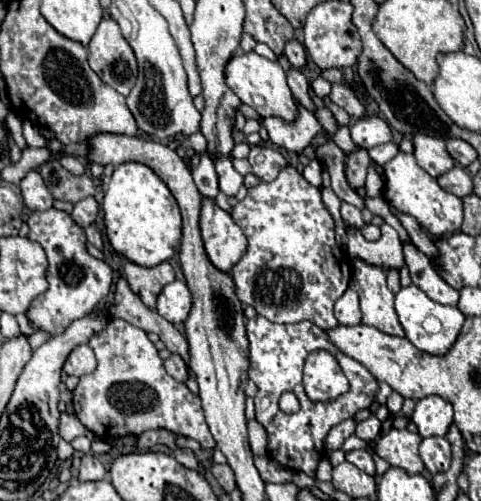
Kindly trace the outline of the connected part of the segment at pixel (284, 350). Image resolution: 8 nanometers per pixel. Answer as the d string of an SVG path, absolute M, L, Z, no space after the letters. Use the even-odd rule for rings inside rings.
M255 316L247 322L247 338L249 338L249 362L251 362L249 378L257 384L255 412L257 412L257 422L267 432L267 452L281 466L291 468L291 470L301 470L313 476L317 462L323 458L323 440L327 432L333 426L341 424L343 420L353 418L357 410L369 408L373 404L375 392L377 392L377 380L361 362L345 356L329 340L327 332L321 330L311 320L303 320L297 324L275 324L263 316ZM319 348L329 350L337 358L343 374L349 380L349 392L329 402L309 400L301 384L303 362L309 352L319 350ZM283 392L293 392L299 398L299 404L301 404L299 412L287 414L279 408L279 398Z

